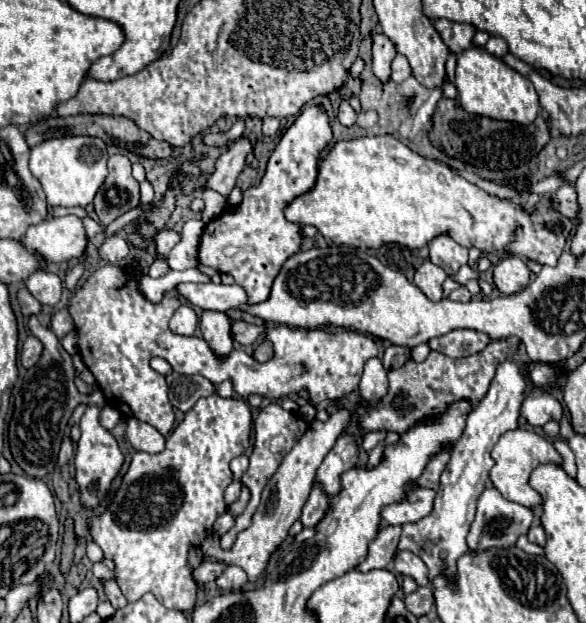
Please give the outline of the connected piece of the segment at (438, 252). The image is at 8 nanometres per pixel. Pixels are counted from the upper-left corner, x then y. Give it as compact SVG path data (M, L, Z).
M450 233L436 235L430 243L430 261L438 267L442 267L448 275L456 273L462 265L468 263L468 249L456 243Z

